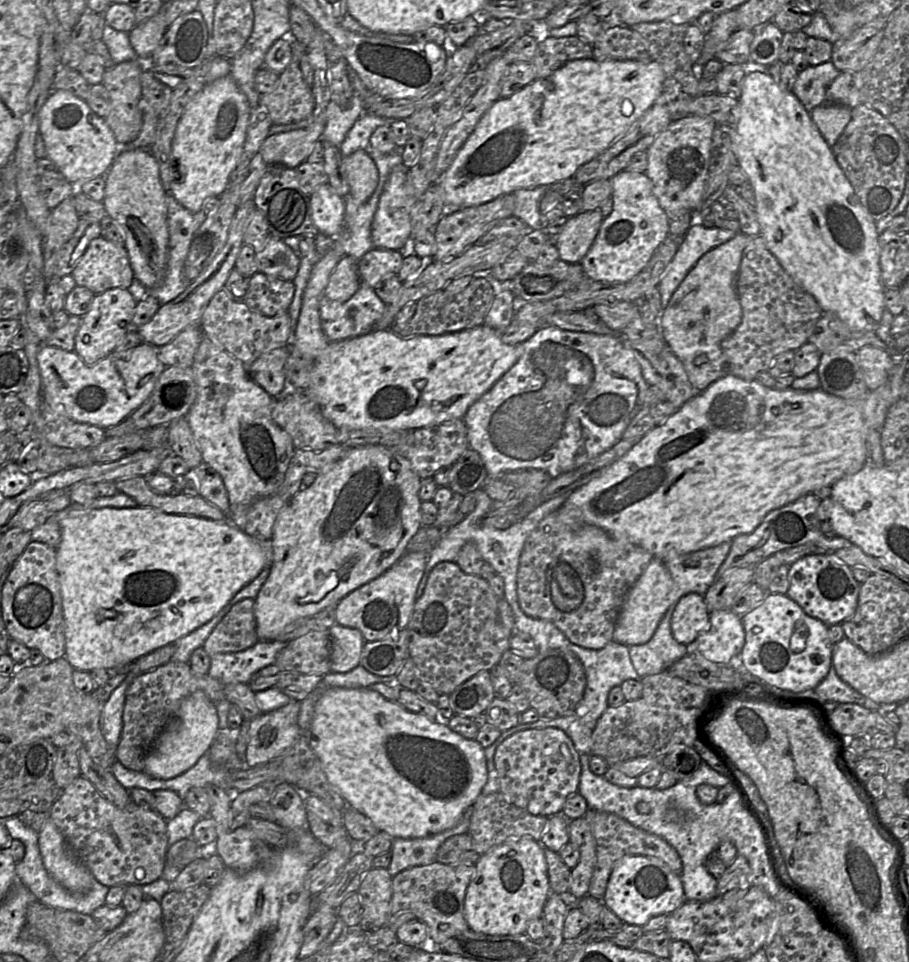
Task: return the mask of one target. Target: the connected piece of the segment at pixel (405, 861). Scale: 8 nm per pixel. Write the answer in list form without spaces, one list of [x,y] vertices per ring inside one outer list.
[[[469,807],[455,827],[437,834],[413,839],[393,837],[392,861],[387,868],[391,876],[414,866],[437,862],[437,851],[448,838],[468,833],[472,813],[473,809]]]

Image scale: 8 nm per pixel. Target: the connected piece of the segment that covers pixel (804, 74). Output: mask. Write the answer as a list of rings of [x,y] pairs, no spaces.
[[[831,60],[811,66],[798,73],[792,92],[809,114],[826,102],[826,90],[840,74]]]

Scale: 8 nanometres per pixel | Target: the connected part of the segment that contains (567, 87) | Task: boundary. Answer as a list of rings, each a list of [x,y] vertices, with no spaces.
[[[594,58],[576,59],[566,62],[547,77],[537,78],[511,96],[500,97],[482,116],[464,145],[457,152],[449,167],[438,180],[444,191],[446,210],[457,211],[460,209],[479,206],[488,203],[501,195],[513,193],[519,189],[549,186],[558,181],[572,177],[583,164],[589,162],[598,154],[609,148],[633,127],[635,122],[641,118],[654,103],[656,103],[666,86],[667,79],[668,77],[665,71],[655,60],[643,62],[639,60],[597,60]]]

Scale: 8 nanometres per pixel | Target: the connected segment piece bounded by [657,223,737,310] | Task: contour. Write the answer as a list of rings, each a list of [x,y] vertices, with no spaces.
[[[693,223],[689,227],[657,284],[662,310],[667,307],[673,293],[697,261],[711,249],[734,238],[736,234],[734,231],[716,227],[708,229],[700,223]]]

